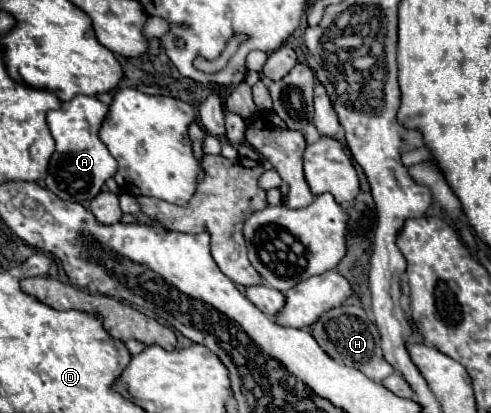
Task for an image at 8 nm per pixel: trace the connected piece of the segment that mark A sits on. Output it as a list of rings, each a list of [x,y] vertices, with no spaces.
[[[77,95],[73,101],[63,103],[59,109],[47,113],[47,127],[55,139],[55,153],[49,161],[51,177],[45,177],[45,187],[59,199],[81,203],[89,207],[93,197],[101,193],[101,187],[117,171],[117,161],[109,155],[109,149],[99,139],[101,119],[105,119],[109,107],[95,97]]]

